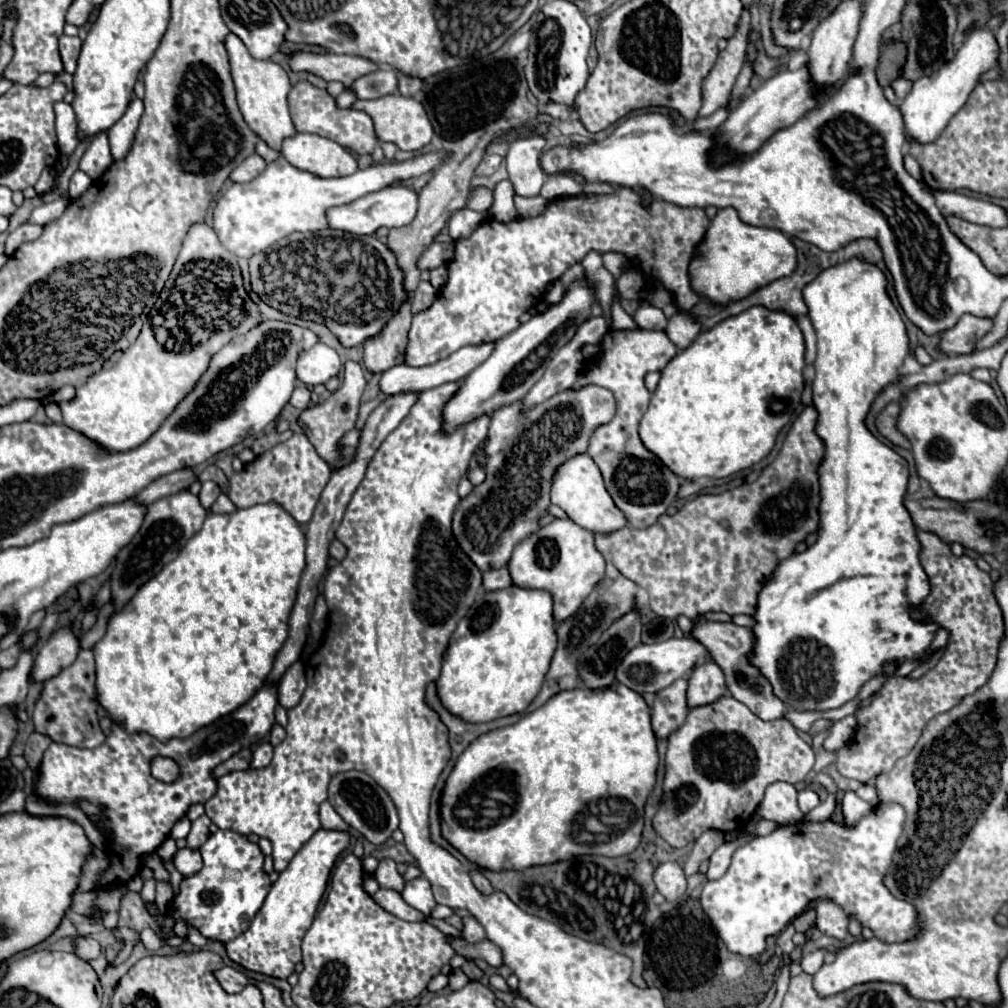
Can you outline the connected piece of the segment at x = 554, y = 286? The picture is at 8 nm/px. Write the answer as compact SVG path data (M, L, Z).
M555 281L547 287L545 291L545 301L549 303L559 303L561 301L561 295L563 295L563 283L561 281Z

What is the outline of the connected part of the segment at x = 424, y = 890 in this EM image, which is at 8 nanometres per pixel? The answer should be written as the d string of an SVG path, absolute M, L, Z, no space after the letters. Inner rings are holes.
M423 875L409 881L409 883L405 883L402 897L404 901L407 901L407 905L411 905L413 909L417 909L417 911L421 911L425 915L429 915L437 907L431 885L429 885L429 881L425 881Z

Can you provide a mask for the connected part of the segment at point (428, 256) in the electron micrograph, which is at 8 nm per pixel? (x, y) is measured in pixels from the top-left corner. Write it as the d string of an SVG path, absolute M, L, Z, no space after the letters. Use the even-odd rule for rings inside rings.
M433 243L433 247L427 247L423 257L419 259L419 269L433 269L447 265L447 259L453 259L453 245L455 243Z

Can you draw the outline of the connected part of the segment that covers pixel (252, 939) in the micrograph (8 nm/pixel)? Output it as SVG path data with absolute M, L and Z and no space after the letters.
M319 829L309 843L293 857L289 867L279 875L279 879L271 885L271 891L255 915L251 927L239 935L237 939L225 945L231 961L239 963L249 971L257 971L261 975L287 979L295 965L301 961L301 939L321 903L321 897L327 889L331 867L337 861L337 855L349 845L349 835L341 831L325 831Z

